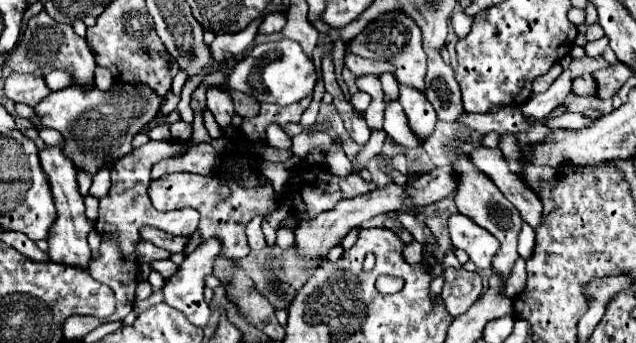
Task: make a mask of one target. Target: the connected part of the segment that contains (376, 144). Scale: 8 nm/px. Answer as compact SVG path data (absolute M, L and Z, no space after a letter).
M374 132L372 136L370 136L370 144L368 146L364 146L364 150L362 150L362 154L360 154L360 158L366 162L372 154L376 154L376 152L380 152L382 150L382 142L384 142L384 138L386 138L386 132Z

